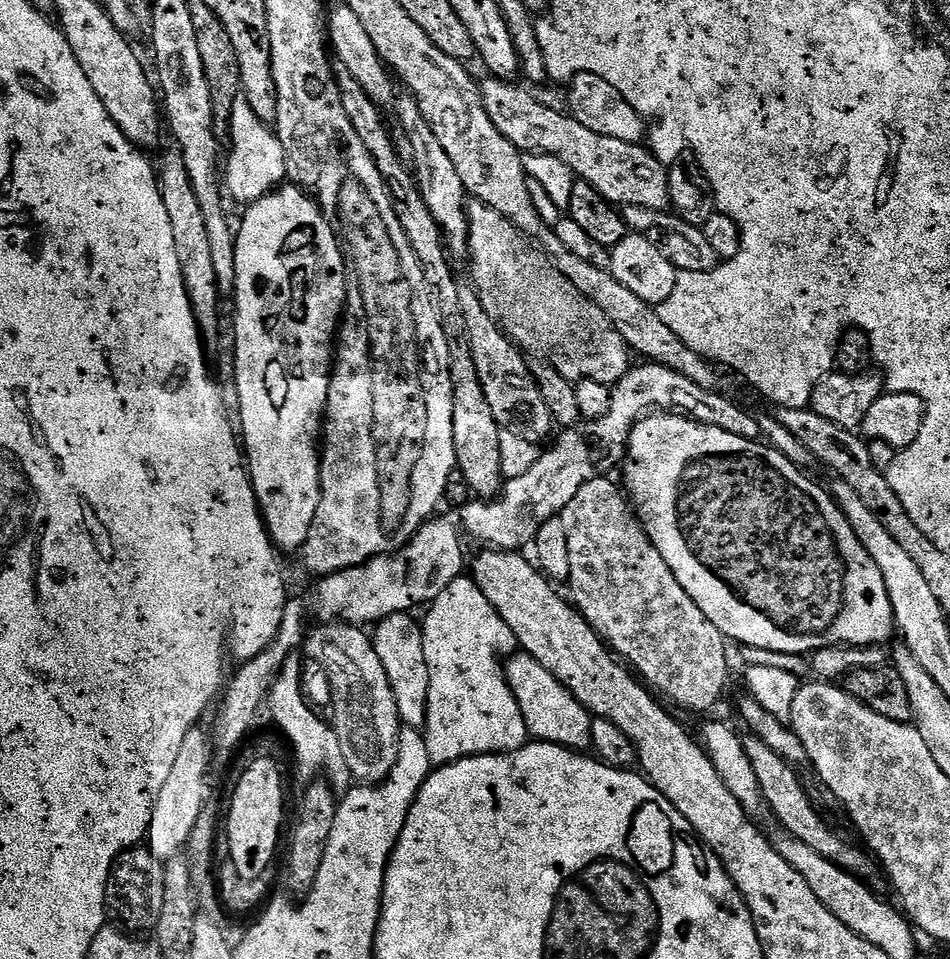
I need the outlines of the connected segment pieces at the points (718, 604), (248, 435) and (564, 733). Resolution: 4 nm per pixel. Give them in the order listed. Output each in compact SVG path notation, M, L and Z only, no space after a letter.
M671 410L649 414L633 426L632 436L628 439L627 459L627 463L623 465L623 483L626 485L626 492L636 517L644 527L644 533L648 535L658 554L662 554L674 578L678 578L678 586L682 586L682 590L690 594L698 610L702 610L702 614L706 614L706 618L714 622L714 626L729 641L737 640L744 648L761 648L771 652L785 652L791 656L804 656L826 646L839 644L846 644L849 648L884 646L889 643L887 640L894 636L896 619L890 606L890 594L886 594L886 582L882 582L882 574L878 566L874 566L874 558L870 558L870 554L866 554L866 546L858 542L850 522L832 499L829 489L819 488L804 473L807 471L801 465L790 462L767 443L738 438L738 434L699 424L691 416L677 414Z
M295 186L277 187L275 190L269 192L268 195L261 198L261 200L255 200L253 204L247 205L243 211L244 221L241 222L240 228L238 224L238 227L235 229L236 249L234 250L234 264L236 266L236 290L234 293L234 299L236 299L236 400L240 403L240 424L238 420L238 432L242 437L242 452L246 457L248 475L252 477L252 489L256 492L256 502L260 506L260 515L264 517L264 526L268 529L268 535L271 536L273 545L275 545L281 553L299 553L301 549L303 549L304 543L308 540L310 526L314 522L314 514L318 514L318 502L320 501L320 448L318 445L322 440L322 425L326 419L326 409L328 407L328 381L332 375L332 366L334 363L334 341L338 336L338 325L341 323L342 317L346 311L350 276L346 271L344 249L340 247L340 241L336 238L336 229L333 228L332 223L324 217L324 212L320 209L315 199L313 199L309 193L305 192L303 188Z
M523 650L517 651L507 657L504 676L522 710L529 737L573 750L591 749L592 713L584 709L582 702L578 702L578 698L574 698L574 694L570 694L570 690L566 690L566 686L562 686L562 682L558 682L558 678L554 678L554 674L546 670L546 666L542 666L542 662Z

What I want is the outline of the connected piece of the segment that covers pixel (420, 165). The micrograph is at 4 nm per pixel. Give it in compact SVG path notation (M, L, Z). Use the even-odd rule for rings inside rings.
M404 94L399 97L396 110L400 114L400 124L403 135L410 138L412 154L411 163L414 165L414 175L416 182L420 186L420 193L430 206L430 214L438 222L440 229L444 231L446 247L453 257L467 257L470 252L470 229L468 227L468 204L466 203L466 193L462 178L458 178L458 170L454 162L450 162L450 154L442 150L442 142L438 142L438 134L426 122L418 102L411 94ZM416 163L416 168L415 164Z

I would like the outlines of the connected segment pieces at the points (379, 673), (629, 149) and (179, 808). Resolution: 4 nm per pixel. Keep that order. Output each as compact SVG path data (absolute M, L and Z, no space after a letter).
M324 622L307 633L302 645L312 660L317 660L332 675L332 704L336 713L330 717L331 727L335 729L338 740L342 744L343 757L348 767L347 775L356 782L367 782L375 786L391 777L394 762L398 758L400 745L400 715L398 702L394 702L394 690L390 690L390 682L386 678L386 670L378 658L372 645L372 637L363 627L339 622Z
M488 78L480 84L490 120L514 142L522 154L540 153L554 155L572 168L579 179L584 180L609 202L617 206L646 206L646 210L665 211L671 205L668 168L655 152L644 144L621 142L618 138L606 138L606 134L594 134L594 130L582 126L567 111L559 112L543 104L527 87L519 88L512 80Z
M194 727L186 734L185 740L182 741L182 750L178 750L178 759L174 762L169 777L166 778L166 786L162 786L162 794L158 794L156 799L152 821L148 827L146 846L161 862L173 860L174 857L185 851L183 848L193 839L198 818L202 814L205 804L209 803L210 800L210 796L208 796L208 767L212 764L214 744L213 741L212 744L208 741L206 733L200 731L199 727Z

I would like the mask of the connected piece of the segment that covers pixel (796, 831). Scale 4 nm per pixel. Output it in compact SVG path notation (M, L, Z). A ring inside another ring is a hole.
M757 738L744 740L744 749L752 763L754 778L758 778L760 795L763 803L772 807L772 812L776 815L776 820L781 824L783 831L796 840L801 840L810 850L822 854L830 863L836 864L843 872L850 872L853 876L868 882L875 874L877 865L873 857L859 843L851 844L848 840L843 840L818 813L812 809L812 800L804 793L804 788L800 785L800 780L796 777L797 770L791 763L770 750L770 747L763 744ZM873 864L873 865L872 865ZM876 867L876 868L875 868Z

